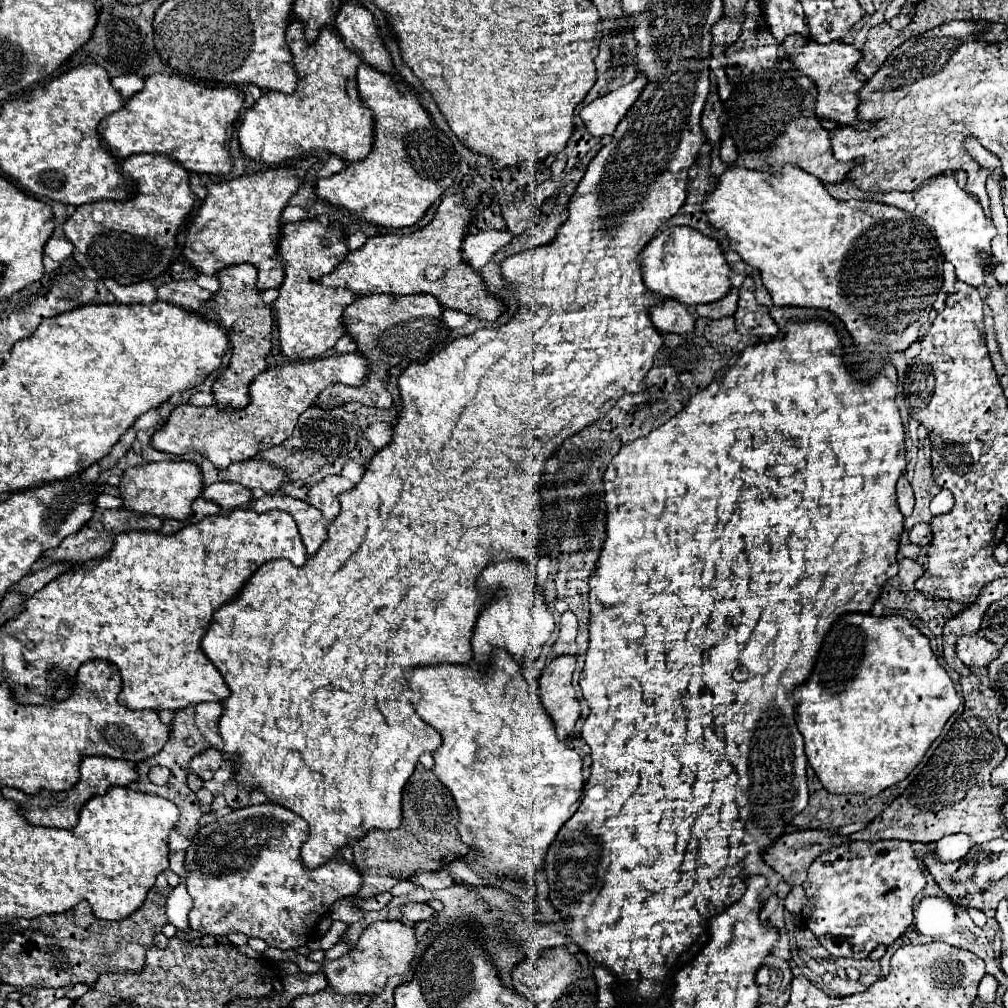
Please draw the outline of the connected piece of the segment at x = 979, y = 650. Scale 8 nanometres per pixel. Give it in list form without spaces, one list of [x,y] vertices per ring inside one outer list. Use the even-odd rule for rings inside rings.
[[[973,635],[973,637],[959,637],[955,645],[957,657],[969,667],[969,669],[981,669],[987,667],[997,657],[997,647],[989,643],[985,637]]]

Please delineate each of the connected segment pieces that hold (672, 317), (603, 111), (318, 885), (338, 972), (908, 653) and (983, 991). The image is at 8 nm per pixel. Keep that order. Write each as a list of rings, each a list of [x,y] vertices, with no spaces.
[[[663,299],[659,305],[649,309],[649,317],[659,333],[689,333],[693,331],[695,317],[687,309],[687,305],[673,301],[673,299]]]
[[[637,75],[631,83],[623,85],[621,89],[615,89],[603,97],[597,97],[589,105],[585,105],[579,115],[585,121],[585,127],[589,129],[589,133],[595,137],[613,135],[619,121],[639,99],[639,93],[643,91],[645,83],[647,79],[643,75]]]
[[[275,803],[229,811],[199,829],[185,853],[183,881],[193,897],[189,927],[201,937],[245,933],[277,949],[305,945],[331,905],[341,897],[357,895],[363,883],[359,871],[341,855],[313,871],[305,869],[299,857],[305,837],[305,821]]]
[[[377,921],[371,923],[359,937],[357,947],[351,949],[347,955],[339,957],[337,961],[323,961],[323,971],[327,975],[329,987],[335,993],[351,995],[377,995],[385,989],[385,983],[393,975],[403,975],[413,969],[417,951],[417,939],[413,925],[401,921]]]
[[[847,613],[835,621],[835,625],[827,631],[827,637],[823,639],[823,645],[819,649],[811,675],[807,677],[805,683],[801,683],[793,689],[793,699],[797,703],[797,729],[801,731],[803,739],[805,739],[805,753],[807,753],[809,765],[813,767],[813,771],[819,777],[819,781],[823,783],[823,787],[831,793],[865,793],[869,797],[877,795],[879,791],[887,789],[893,783],[903,781],[917,767],[917,763],[923,759],[929,745],[939,737],[947,719],[959,707],[959,695],[955,691],[955,685],[953,685],[951,677],[947,675],[947,671],[939,665],[937,657],[933,655],[929,639],[903,615],[875,617],[871,613]]]
[[[983,977],[981,983],[979,983],[979,993],[977,993],[977,999],[981,1003],[991,1003],[995,999],[995,991],[997,991],[997,979],[995,977]]]

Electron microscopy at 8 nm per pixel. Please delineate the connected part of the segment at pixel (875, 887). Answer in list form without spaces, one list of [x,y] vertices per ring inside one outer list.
[[[845,841],[821,853],[803,883],[809,905],[801,919],[835,957],[865,959],[877,945],[891,945],[913,921],[913,901],[927,885],[923,867],[909,841]]]

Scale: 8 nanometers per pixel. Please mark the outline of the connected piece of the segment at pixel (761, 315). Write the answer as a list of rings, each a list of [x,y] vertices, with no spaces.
[[[745,277],[741,289],[739,289],[739,303],[737,303],[737,311],[733,315],[735,319],[735,325],[737,325],[737,331],[741,335],[749,333],[749,335],[767,335],[767,337],[773,337],[777,335],[777,325],[775,321],[771,319],[767,307],[759,305],[755,301],[755,281],[753,277]]]

